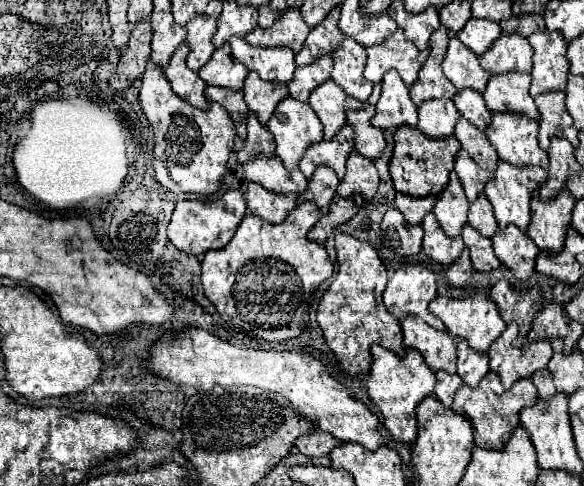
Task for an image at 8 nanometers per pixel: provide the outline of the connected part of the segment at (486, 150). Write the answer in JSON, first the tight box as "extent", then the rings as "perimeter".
{"extent":[455,117,499,173],"perimeter":[[[461,117],[459,123],[457,123],[457,127],[455,127],[455,137],[459,139],[461,147],[463,147],[469,155],[473,155],[473,159],[475,159],[475,163],[477,163],[479,167],[495,173],[499,157],[497,157],[497,151],[493,149],[493,145],[489,143],[485,131],[479,131],[479,129],[473,127],[467,119]]]}

